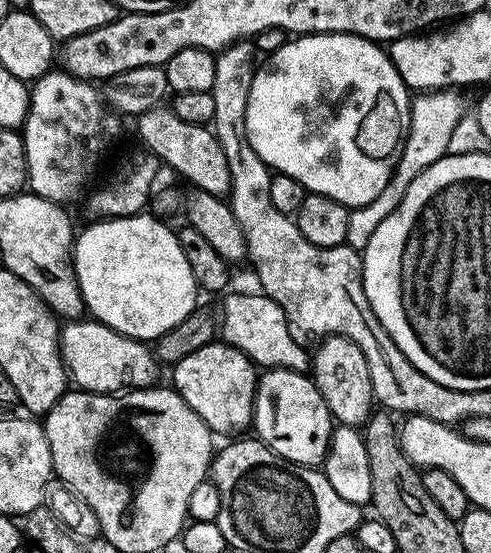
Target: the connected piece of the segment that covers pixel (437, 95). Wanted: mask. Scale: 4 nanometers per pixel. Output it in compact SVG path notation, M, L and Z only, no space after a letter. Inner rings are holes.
M453 89L429 91L417 95L411 101L410 130L406 135L401 159L395 166L393 174L390 175L388 184L384 186L383 192L380 192L376 200L370 202L368 206L355 207L350 213L346 242L354 250L365 251L372 232L399 206L400 200L403 199L404 192L407 191L412 180L424 168L428 168L436 160L446 156L452 130L466 110L466 106L463 106L462 100L457 94L459 93Z

